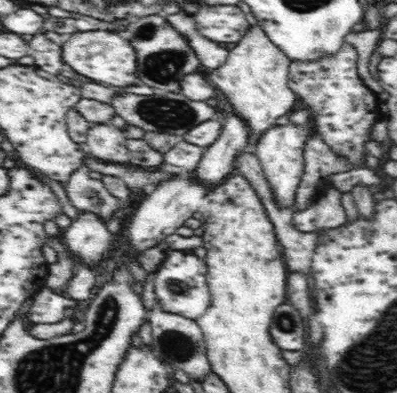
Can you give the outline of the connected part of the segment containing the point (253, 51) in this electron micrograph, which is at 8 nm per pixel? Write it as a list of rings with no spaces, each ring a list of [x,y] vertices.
[[[248,27],[245,36],[230,49],[223,65],[204,71],[213,86],[219,87],[248,128],[248,143],[253,145],[263,133],[274,128],[276,121],[295,106],[295,92],[289,89],[289,64],[292,61],[267,37],[261,27]]]

